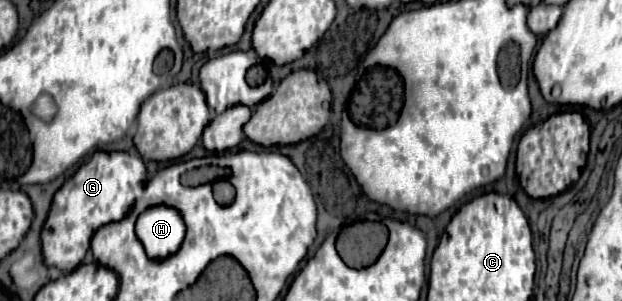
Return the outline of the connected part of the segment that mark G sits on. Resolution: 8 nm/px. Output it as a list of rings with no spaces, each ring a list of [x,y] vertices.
[[[113,151],[113,153],[95,153],[85,165],[77,169],[77,173],[55,193],[53,207],[49,211],[47,223],[41,233],[43,257],[49,267],[57,267],[61,271],[73,271],[81,265],[85,253],[89,251],[89,243],[93,233],[101,225],[109,223],[125,223],[121,221],[135,199],[143,193],[147,181],[147,169],[139,155]]]

